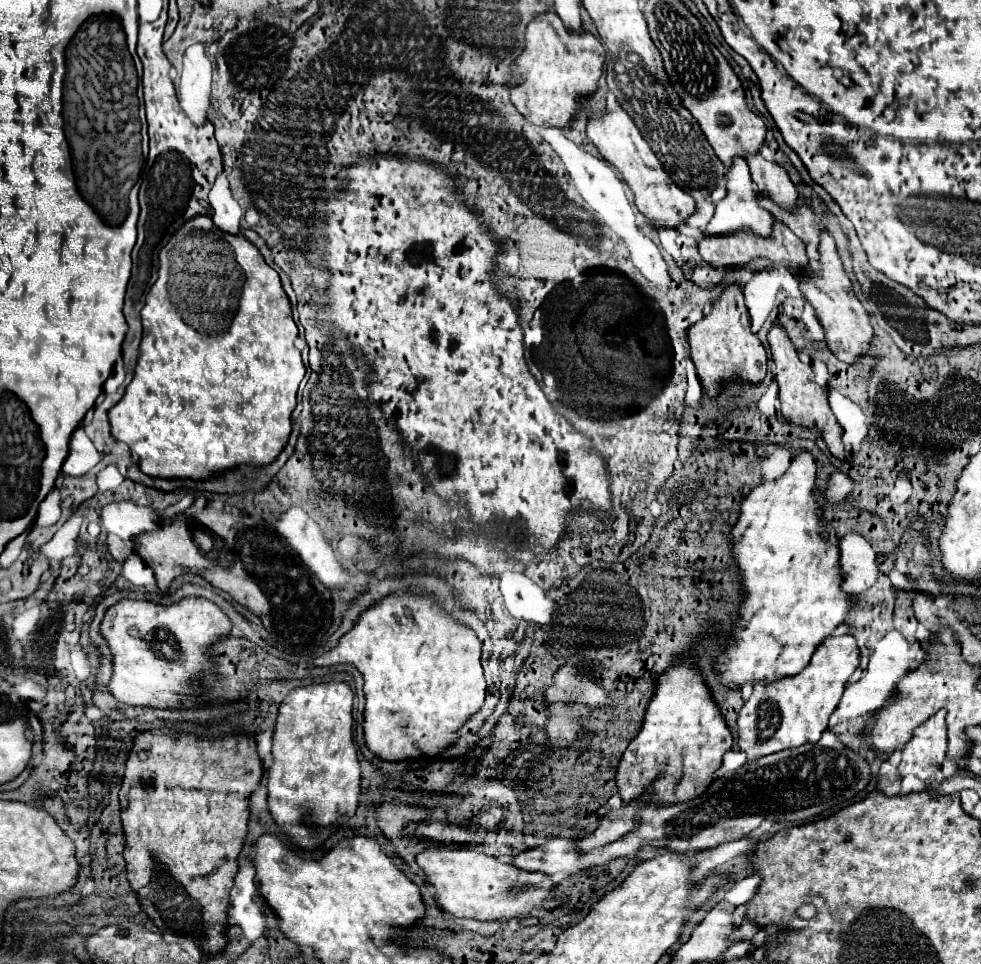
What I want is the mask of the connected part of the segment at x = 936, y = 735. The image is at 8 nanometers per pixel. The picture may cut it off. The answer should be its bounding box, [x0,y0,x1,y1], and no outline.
[898,710,948,780]

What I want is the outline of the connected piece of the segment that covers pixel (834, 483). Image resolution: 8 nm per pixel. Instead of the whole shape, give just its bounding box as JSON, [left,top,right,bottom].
[826,472,854,504]

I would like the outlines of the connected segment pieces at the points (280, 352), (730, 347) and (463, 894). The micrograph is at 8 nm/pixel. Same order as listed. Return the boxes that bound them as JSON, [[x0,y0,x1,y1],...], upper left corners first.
[[108,214,306,480],[688,284,766,396],[416,844,558,920]]

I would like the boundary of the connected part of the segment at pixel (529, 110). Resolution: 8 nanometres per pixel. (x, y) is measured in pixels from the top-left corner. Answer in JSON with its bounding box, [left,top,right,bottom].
[508,8,606,126]

